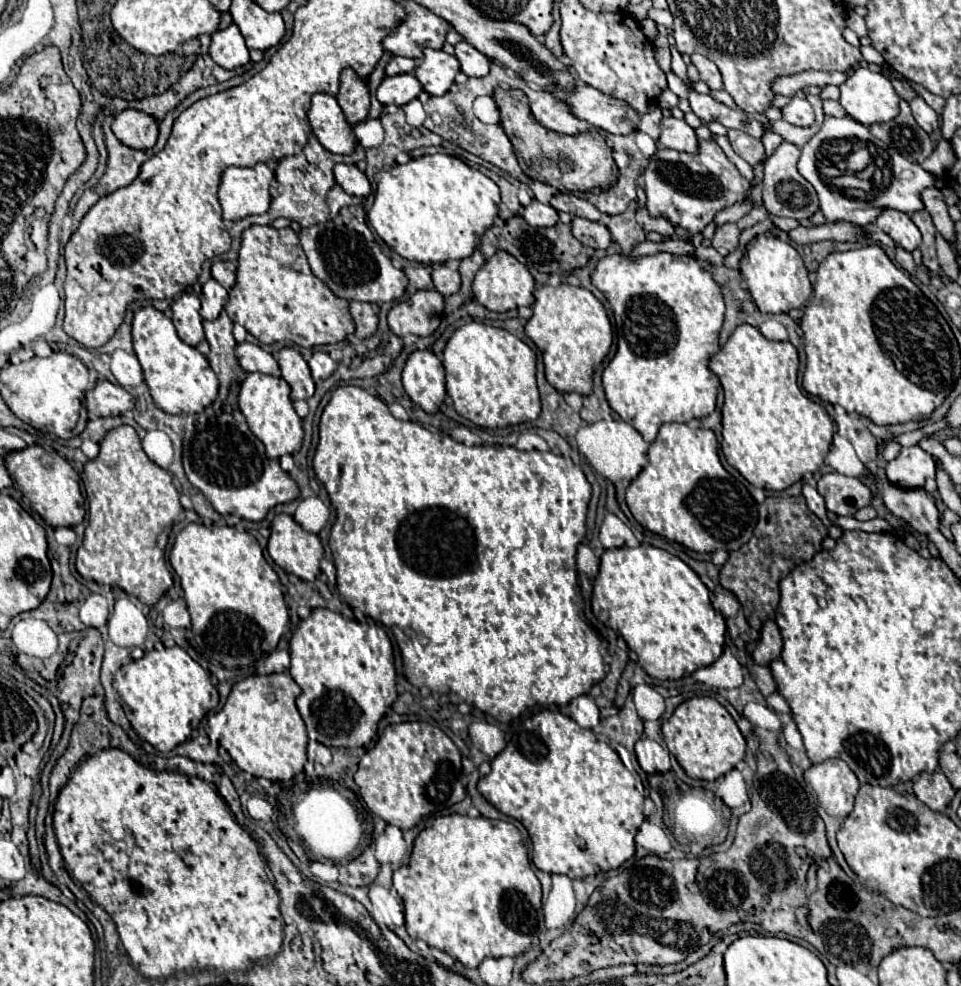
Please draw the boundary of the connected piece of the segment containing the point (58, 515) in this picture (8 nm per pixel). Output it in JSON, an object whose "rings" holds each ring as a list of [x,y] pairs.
{"rings":[[[37,444],[27,446],[25,450],[9,452],[5,456],[5,466],[9,474],[15,478],[19,484],[23,496],[31,502],[31,508],[53,528],[67,526],[73,528],[75,524],[83,522],[85,510],[83,510],[83,496],[81,496],[81,478],[79,474],[71,468],[71,464],[61,458],[55,450],[45,450]]]}

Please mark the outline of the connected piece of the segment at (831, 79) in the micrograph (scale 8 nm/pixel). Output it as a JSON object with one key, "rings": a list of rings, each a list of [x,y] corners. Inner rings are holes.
{"rings":[[[807,70],[807,72],[781,76],[781,78],[773,80],[771,82],[771,90],[777,96],[793,96],[797,90],[803,90],[807,86],[819,86],[819,88],[825,88],[829,84],[841,86],[841,82],[845,82],[845,78],[849,78],[849,74],[851,74],[851,70],[845,70],[845,72],[815,72],[815,70]]]}

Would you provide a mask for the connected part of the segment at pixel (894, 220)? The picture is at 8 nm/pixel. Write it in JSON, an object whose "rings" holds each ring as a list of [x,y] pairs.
{"rings":[[[883,210],[877,220],[875,220],[877,228],[881,228],[885,234],[889,234],[893,238],[893,242],[897,246],[901,246],[903,250],[911,252],[921,244],[921,232],[917,230],[917,226],[913,224],[913,220],[897,210]]]}

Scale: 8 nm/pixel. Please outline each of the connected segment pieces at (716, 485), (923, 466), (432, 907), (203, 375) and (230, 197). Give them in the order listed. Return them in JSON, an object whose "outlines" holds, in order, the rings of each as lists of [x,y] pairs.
{"outlines":[[[[663,424],[655,442],[649,446],[649,464],[627,488],[627,506],[633,518],[647,530],[665,536],[667,540],[679,542],[695,552],[715,552],[715,550],[739,550],[753,536],[757,524],[757,502],[749,490],[733,478],[719,462],[719,448],[713,430],[707,428],[689,428],[687,424]]],[[[919,444],[901,448],[899,456],[887,464],[887,478],[901,488],[923,488],[925,478],[935,476],[937,462]]],[[[461,814],[427,818],[425,828],[415,838],[409,864],[393,872],[393,888],[405,904],[407,934],[447,952],[467,968],[477,968],[489,956],[501,958],[525,952],[543,928],[541,884],[531,870],[521,832],[505,820],[469,818]]],[[[153,306],[139,308],[133,314],[131,334],[135,356],[141,362],[145,384],[149,386],[149,394],[157,408],[167,414],[197,414],[211,406],[211,402],[217,398],[217,376],[213,374],[207,358],[177,336],[171,318]]],[[[259,162],[255,166],[229,166],[223,170],[221,174],[221,184],[219,184],[219,202],[223,208],[223,220],[241,220],[245,216],[251,214],[263,214],[265,210],[269,210],[269,202],[271,202],[271,182],[273,182],[275,174],[273,170]]]]}

